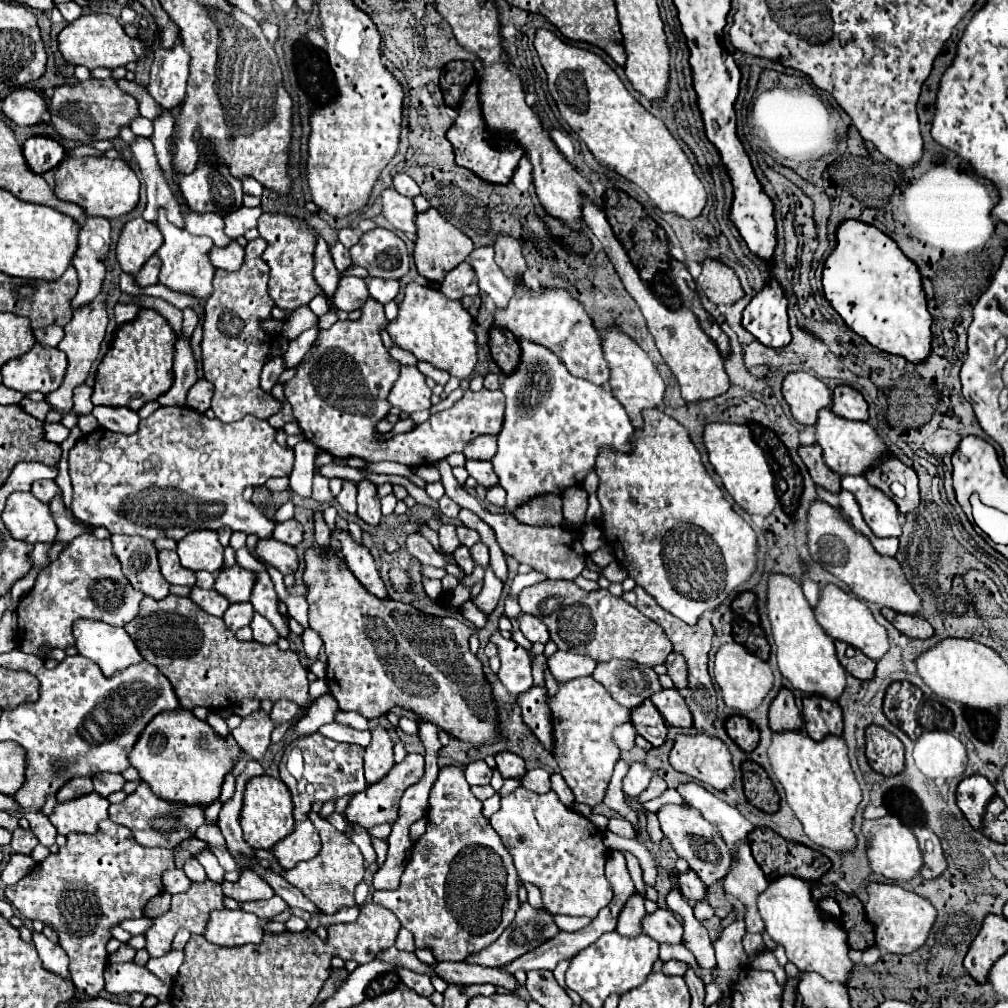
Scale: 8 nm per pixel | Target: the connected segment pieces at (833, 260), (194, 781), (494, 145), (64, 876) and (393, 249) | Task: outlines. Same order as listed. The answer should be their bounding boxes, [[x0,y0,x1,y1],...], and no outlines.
[[824,220,932,364],[128,708,238,806],[446,84,524,184],[6,820,174,998],[350,228,410,278]]

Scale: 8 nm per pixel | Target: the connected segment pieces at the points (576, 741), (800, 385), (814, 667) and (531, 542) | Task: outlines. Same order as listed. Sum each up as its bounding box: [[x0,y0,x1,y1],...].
[[548,676,628,808],[782,372,832,426],[768,574,846,700],[476,508,586,580]]

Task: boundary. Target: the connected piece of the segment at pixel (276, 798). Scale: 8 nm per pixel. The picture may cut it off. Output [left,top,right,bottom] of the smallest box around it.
[240,774,294,850]

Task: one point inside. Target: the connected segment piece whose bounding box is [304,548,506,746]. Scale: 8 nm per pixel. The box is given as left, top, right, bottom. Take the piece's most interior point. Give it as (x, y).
(381, 653)

